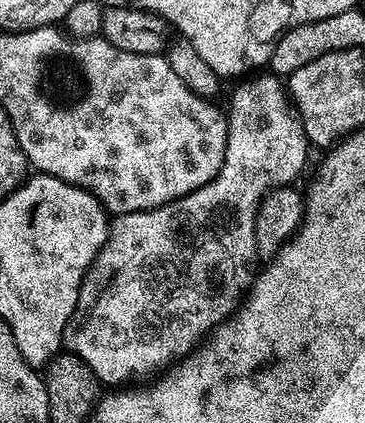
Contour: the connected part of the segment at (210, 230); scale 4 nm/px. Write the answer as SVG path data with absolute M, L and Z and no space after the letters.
M272 72L266 74L258 73L256 76L246 77L238 81L237 87L233 90L233 95L229 98L227 105L227 117L229 119L229 135L227 136L227 148L225 149L225 162L221 165L221 170L203 188L191 192L187 196L177 198L174 202L163 204L154 210L140 210L130 214L118 214L110 221L109 235L101 250L95 256L89 266L89 271L85 273L85 279L79 288L79 300L75 304L75 312L65 329L63 346L70 354L77 354L95 372L98 383L117 382L113 384L123 384L127 378L135 378L139 374L149 374L159 366L164 367L164 362L178 359L184 355L199 339L208 335L217 323L224 321L237 309L242 301L243 295L248 291L259 266L259 259L256 250L256 224L257 214L261 202L267 197L274 187L287 186L297 181L297 173L305 166L305 157L311 151L311 143L305 136L305 129L300 117L291 105L291 99L287 93L287 86L278 75Z

